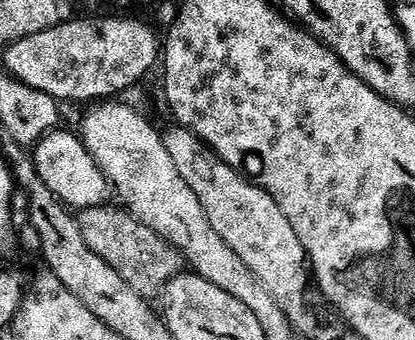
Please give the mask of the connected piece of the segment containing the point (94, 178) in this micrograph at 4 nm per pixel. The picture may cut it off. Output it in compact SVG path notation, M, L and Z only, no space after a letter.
M54 130L47 133L33 148L35 169L49 186L60 204L71 210L86 210L88 208L102 208L108 203L107 195L112 195L113 189L107 183L107 175L97 166L97 162L89 154L82 139L71 132Z

